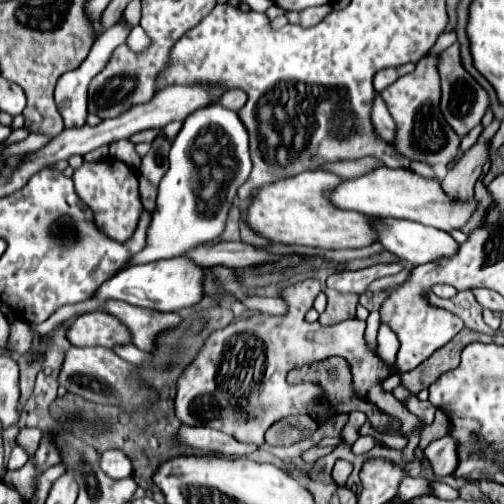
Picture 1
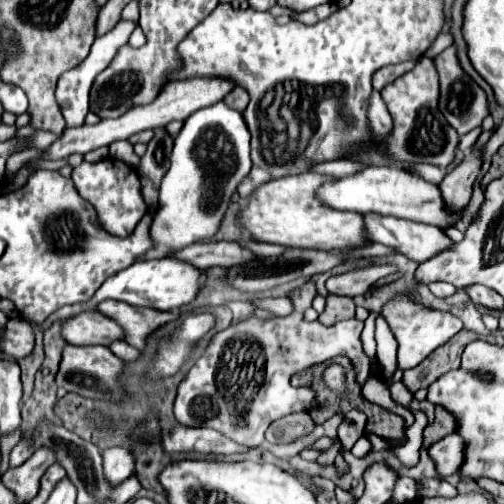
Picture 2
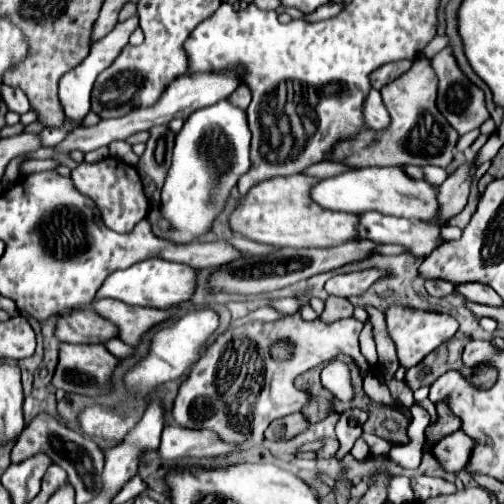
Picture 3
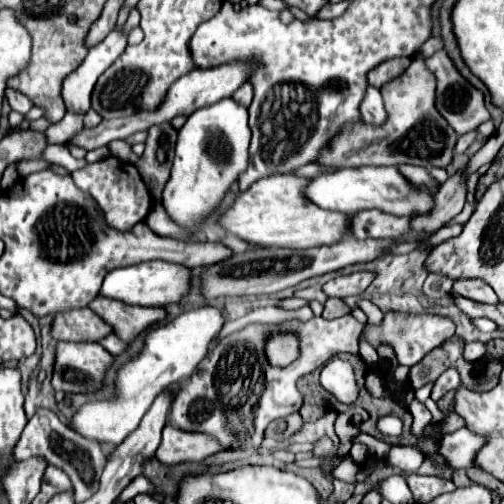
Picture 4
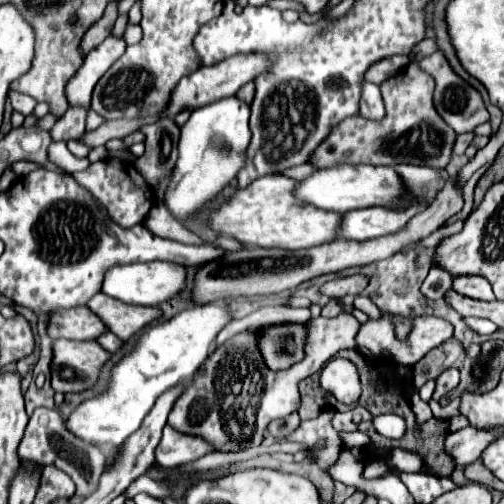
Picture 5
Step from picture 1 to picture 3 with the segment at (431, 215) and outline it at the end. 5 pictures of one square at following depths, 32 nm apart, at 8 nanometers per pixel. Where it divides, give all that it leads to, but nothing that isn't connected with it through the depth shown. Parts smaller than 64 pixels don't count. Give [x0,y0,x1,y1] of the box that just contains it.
[312,166,438,222]

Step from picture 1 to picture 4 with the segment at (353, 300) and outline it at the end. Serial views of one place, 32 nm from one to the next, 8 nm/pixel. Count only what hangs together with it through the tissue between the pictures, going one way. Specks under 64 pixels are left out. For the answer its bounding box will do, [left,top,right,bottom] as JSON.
[322,298,350,320]

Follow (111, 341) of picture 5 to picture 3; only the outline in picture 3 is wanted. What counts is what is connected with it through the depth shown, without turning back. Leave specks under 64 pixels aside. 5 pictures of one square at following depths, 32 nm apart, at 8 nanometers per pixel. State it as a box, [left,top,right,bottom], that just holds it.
[104,338,134,358]

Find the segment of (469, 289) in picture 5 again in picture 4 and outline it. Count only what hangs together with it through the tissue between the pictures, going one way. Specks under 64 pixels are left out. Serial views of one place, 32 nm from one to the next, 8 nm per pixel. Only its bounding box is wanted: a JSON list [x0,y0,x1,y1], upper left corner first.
[454,280,498,304]

